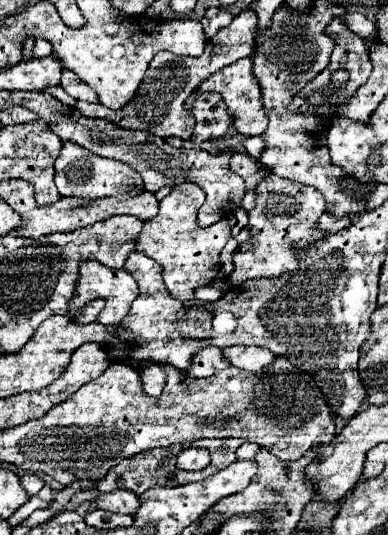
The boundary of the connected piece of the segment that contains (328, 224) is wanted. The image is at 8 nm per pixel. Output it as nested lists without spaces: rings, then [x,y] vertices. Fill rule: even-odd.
[[[328,211],[322,215],[322,219],[320,219],[320,223],[318,223],[318,227],[324,231],[328,231],[328,233],[336,233],[338,229],[346,229],[350,225],[350,217],[346,217],[346,219],[334,219],[334,215],[328,215]]]

